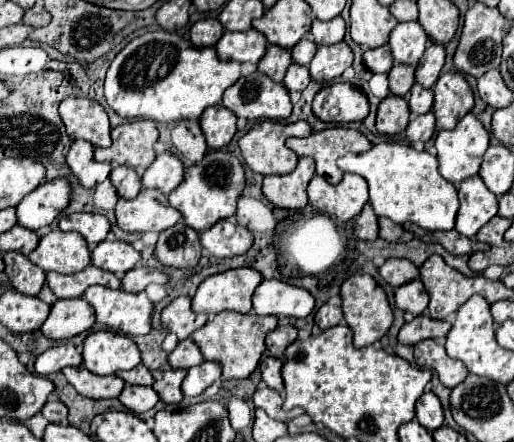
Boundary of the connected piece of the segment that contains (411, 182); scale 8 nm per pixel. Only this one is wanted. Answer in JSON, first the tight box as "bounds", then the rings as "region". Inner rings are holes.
{"bounds":[339,143,459,231],"region":[[[379,143],[367,153],[347,153],[339,159],[339,169],[357,173],[369,183],[369,203],[377,217],[389,217],[395,223],[417,223],[427,231],[449,231],[455,227],[459,209],[457,189],[441,177],[437,157],[427,151],[417,151],[403,143]]]}

